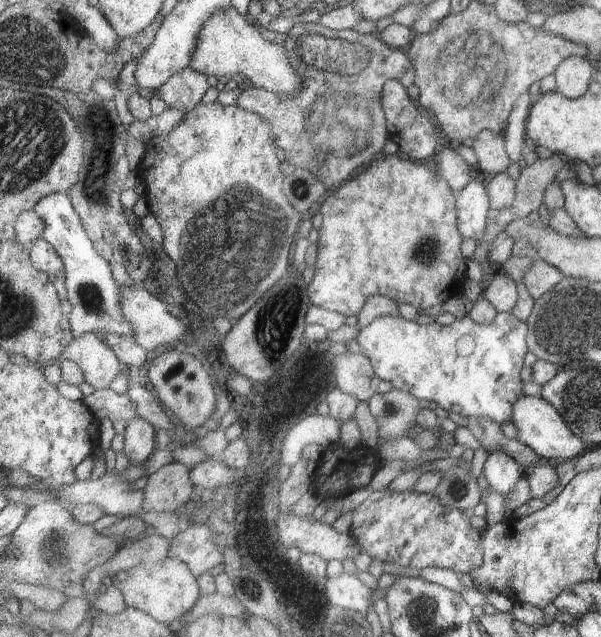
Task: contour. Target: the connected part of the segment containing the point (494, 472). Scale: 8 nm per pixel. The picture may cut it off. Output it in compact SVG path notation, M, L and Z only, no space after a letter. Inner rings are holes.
M487 451L487 459L483 466L483 475L492 490L502 496L510 495L516 485L526 477L527 472L521 465L504 451Z

